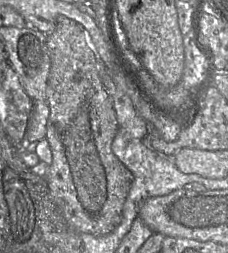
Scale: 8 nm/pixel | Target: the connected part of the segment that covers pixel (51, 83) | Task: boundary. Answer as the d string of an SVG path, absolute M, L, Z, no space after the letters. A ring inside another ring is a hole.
M58 16L55 29L44 34L51 61L46 88L50 110L46 139L53 155L45 178L62 215L73 229L104 236L121 223L134 176L112 151L119 127L111 97L99 78L101 60L94 52L87 30L74 20Z

